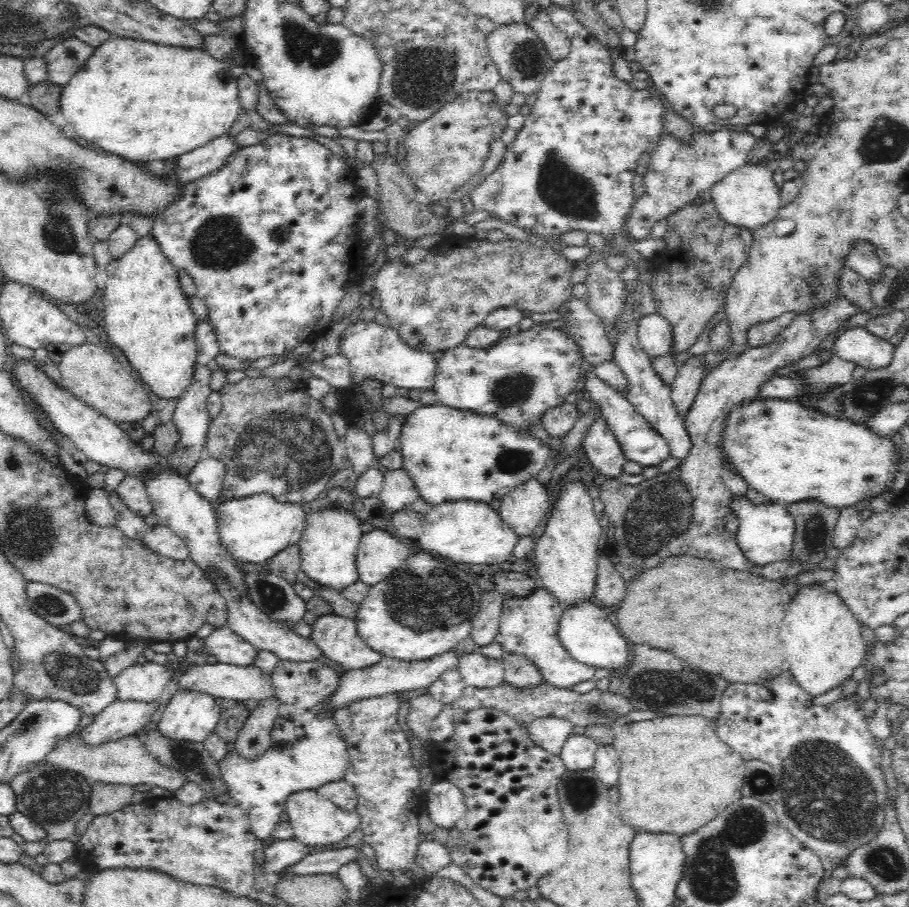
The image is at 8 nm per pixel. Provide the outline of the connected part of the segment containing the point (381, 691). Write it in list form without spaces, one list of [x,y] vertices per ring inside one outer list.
[[[456,647],[448,648],[446,652],[433,656],[430,660],[422,662],[403,662],[398,658],[382,657],[380,662],[364,669],[350,669],[341,675],[336,690],[330,692],[320,704],[322,713],[332,713],[346,708],[349,704],[359,700],[366,700],[372,697],[381,697],[385,694],[404,692],[408,690],[429,689],[436,682],[441,674],[447,670],[457,669],[460,662],[460,653]]]

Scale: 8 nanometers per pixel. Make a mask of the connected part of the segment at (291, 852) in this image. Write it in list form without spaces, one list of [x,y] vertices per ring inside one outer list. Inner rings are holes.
[[[296,838],[274,841],[265,850],[264,871],[274,877],[302,861],[308,854],[315,852],[315,847],[302,844]]]

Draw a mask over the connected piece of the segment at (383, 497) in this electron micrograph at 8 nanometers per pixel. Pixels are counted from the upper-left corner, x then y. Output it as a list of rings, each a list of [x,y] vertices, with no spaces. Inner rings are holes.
[[[402,468],[395,471],[384,470],[382,490],[378,492],[378,498],[388,510],[388,517],[397,512],[410,509],[419,498],[418,491]]]

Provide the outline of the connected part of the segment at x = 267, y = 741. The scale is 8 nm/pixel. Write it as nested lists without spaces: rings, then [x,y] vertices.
[[[274,697],[263,700],[249,713],[244,726],[236,736],[235,752],[246,760],[258,760],[264,752],[272,748],[271,729],[278,716],[279,700]]]

